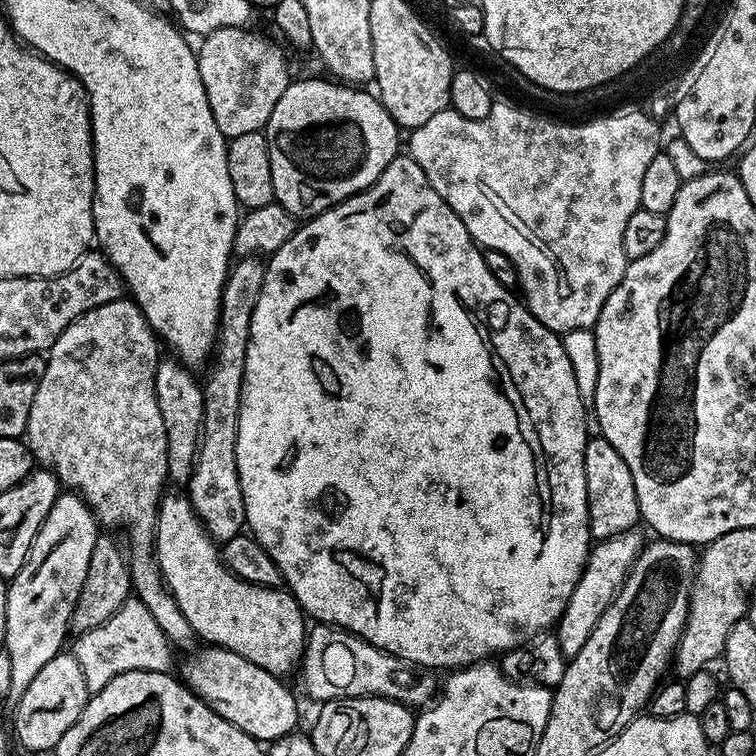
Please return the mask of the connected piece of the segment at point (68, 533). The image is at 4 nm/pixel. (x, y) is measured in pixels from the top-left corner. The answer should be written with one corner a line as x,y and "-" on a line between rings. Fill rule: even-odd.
61,494
56,497
54,506
50,510
50,514
46,514
46,518
42,522
42,530
38,530
38,534
34,538
34,542
28,551
26,562
22,566
22,570
18,570
16,577
8,584
8,605
6,606
6,634
2,638
2,648
10,654
10,690
7,699
15,702
22,698
22,694
26,694
26,686
30,686
30,682
34,682
34,678
38,675
38,670
42,670
42,666
46,666
46,662
50,662
50,658
61,655
64,639
70,636
70,625
72,615
74,614
74,602
78,602
78,594
82,591
82,582
86,579
86,569
90,566
90,554
94,550
94,542
98,535
98,525
96,517
93,516
88,503
84,499
75,494

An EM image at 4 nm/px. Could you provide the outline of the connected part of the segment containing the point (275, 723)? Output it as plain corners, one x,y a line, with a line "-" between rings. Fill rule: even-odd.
204,646
196,654
196,660
184,664
183,683
217,714
226,718
226,722
261,742
281,740
297,731
296,700
281,677
262,670
262,666
254,666
254,662
225,648

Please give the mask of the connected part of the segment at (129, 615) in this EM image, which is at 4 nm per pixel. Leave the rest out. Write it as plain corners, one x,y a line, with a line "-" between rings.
129,598
113,616
102,622
102,626
81,632
75,639
76,645
70,648
70,652
76,657
78,666
82,666
82,678
86,678
89,693
102,690
110,678
118,678
118,674
130,670
168,672
171,669
173,645
162,626
154,622
154,614
135,598

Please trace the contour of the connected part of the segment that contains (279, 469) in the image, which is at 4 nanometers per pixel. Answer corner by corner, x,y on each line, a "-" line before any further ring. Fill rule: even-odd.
398,154
394,157
390,166
382,170
376,183
369,186
365,192
359,192
356,196
334,205
330,210
305,219
297,227
296,233
279,250
267,257
262,294
258,294
258,306
254,306
254,318
250,322
250,342
246,346
246,366
238,414
238,478
242,482
242,502
246,502
247,531
274,560
287,591
291,592
300,604
305,617
321,624
332,624
335,628
345,628
355,636
361,636
366,642
410,662
415,667
433,670
469,668
471,664
499,657
512,648
525,647
537,636
547,633
566,610
566,602
570,602
570,594
574,594
574,586
578,586
578,578
586,566
590,545
593,543
588,529
588,495
584,469
584,455
590,439
588,420
590,424
590,413
584,409
582,394
578,394
574,366
570,366
563,339
546,326
542,326
542,322
538,322
538,318
534,318
534,314
528,312
521,297
513,289
502,286
502,282
498,282
498,278
490,274
490,266
486,266
480,245
472,239
462,218
458,218
458,214
454,214
454,210
450,210
448,203
440,197
438,190
430,186
430,178
426,178
422,166
418,166
418,162
414,162
411,155

